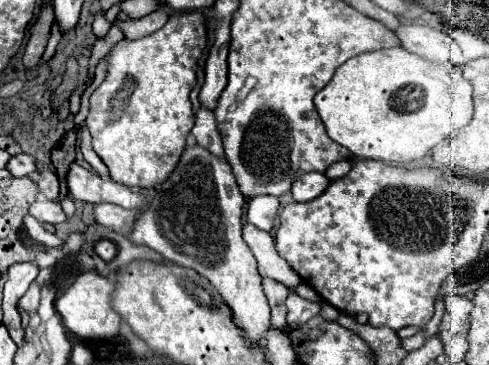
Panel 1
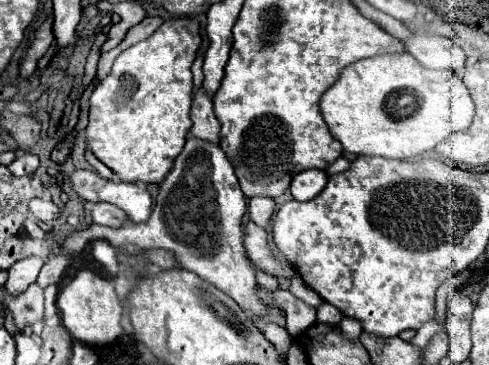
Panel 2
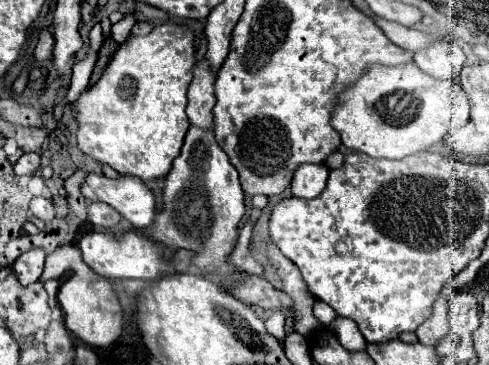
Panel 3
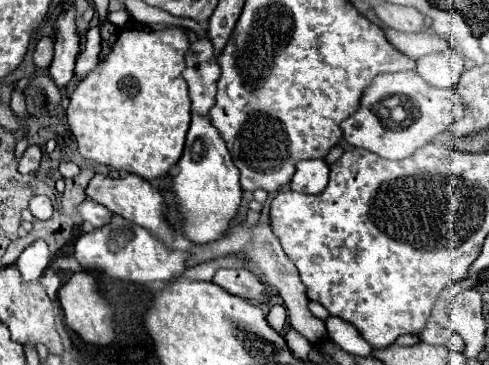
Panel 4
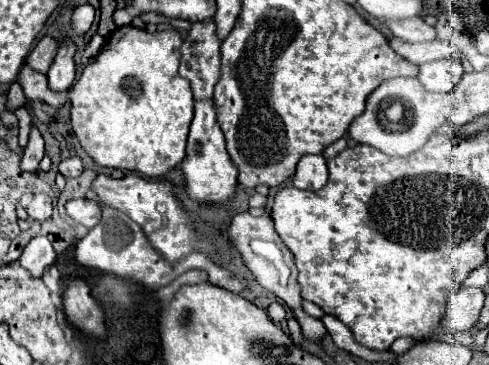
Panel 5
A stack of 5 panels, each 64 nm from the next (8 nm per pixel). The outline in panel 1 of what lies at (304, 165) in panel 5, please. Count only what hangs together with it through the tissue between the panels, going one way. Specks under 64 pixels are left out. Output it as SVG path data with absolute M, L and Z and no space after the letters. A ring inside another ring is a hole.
M308 172L304 176L300 176L294 186L292 186L292 196L296 202L310 202L314 198L318 198L326 188L328 188L330 180L320 174L320 172Z

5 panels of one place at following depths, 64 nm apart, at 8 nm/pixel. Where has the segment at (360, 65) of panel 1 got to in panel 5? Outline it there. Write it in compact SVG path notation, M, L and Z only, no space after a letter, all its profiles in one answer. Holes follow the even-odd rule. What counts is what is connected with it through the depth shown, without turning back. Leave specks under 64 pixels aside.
M388 78L366 98L366 110L352 120L348 134L354 142L378 148L388 156L408 156L420 150L428 138L448 122L454 112L450 96L452 94L428 92L418 78ZM400 108L404 110L402 118L398 118Z

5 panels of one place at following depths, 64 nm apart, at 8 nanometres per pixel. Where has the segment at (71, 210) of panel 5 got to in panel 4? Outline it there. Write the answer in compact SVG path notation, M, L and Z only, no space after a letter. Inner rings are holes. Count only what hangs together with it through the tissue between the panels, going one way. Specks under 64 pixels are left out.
M84 200L84 202L78 206L78 210L80 210L82 218L84 218L86 222L90 222L94 228L102 228L102 226L108 224L108 222L112 220L112 216L114 216L106 206L102 206L102 204L98 204L98 202L92 202L92 200Z

